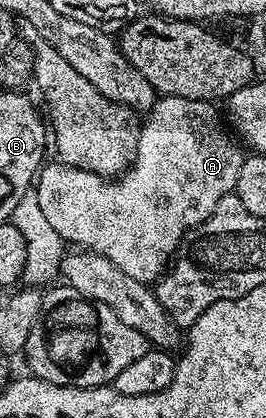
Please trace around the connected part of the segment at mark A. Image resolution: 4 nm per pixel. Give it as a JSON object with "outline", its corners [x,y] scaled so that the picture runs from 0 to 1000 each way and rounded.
{"outline":[[[602,230],[594,239],[583,244],[579,258],[571,258],[553,273],[553,292],[534,292],[530,306],[523,309],[523,340],[515,342],[515,352],[508,354],[508,385],[492,395],[492,402],[477,407],[474,414],[459,416],[444,428],[432,431],[406,431],[406,426],[395,423],[372,423],[361,414],[335,414],[327,409],[305,409],[289,400],[274,400],[259,390],[203,390],[207,395],[188,395],[188,390],[165,392],[158,402],[150,402],[143,416],[139,416],[139,431],[124,445],[124,459],[132,464],[132,474],[139,476],[139,486],[154,486],[154,507],[169,514],[169,524],[184,524],[188,538],[199,543],[199,553],[214,553],[214,562],[229,562],[229,572],[244,581],[263,581],[267,577],[274,584],[271,589],[293,591],[301,598],[312,600],[338,600],[346,605],[361,605],[365,610],[387,610],[395,620],[410,620],[410,629],[440,629],[440,639],[455,639],[455,648],[470,648],[470,658],[500,658],[500,667],[515,667],[519,672],[541,675],[541,677],[583,677],[594,675],[598,665],[613,660],[617,653],[628,651],[650,617],[658,610],[658,598],[673,591],[673,577],[677,572],[695,565],[699,557],[726,543],[741,543],[756,533],[771,533],[771,524],[786,524],[786,514],[801,514],[801,495],[816,495],[816,486],[831,486],[831,476],[846,467],[861,467],[865,462],[883,459],[883,440],[891,438],[891,419],[906,409],[906,400],[914,397],[914,388],[921,383],[917,368],[898,368],[902,349],[887,344],[887,340],[876,335],[872,321],[857,316],[857,311],[846,306],[842,292],[831,287],[823,292],[823,280],[816,273],[808,273],[808,258],[812,254],[797,249],[789,242],[729,242],[726,237],[703,237],[703,234],[673,234],[654,230]]]}

